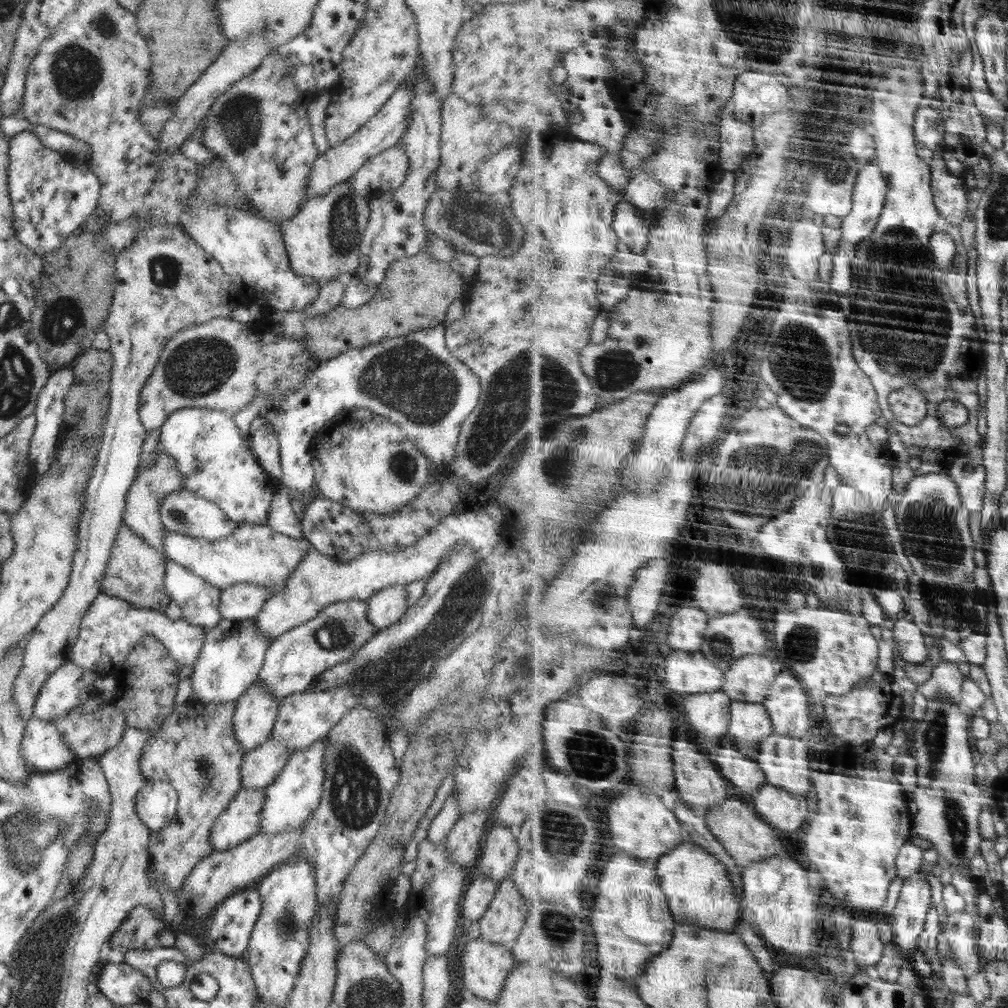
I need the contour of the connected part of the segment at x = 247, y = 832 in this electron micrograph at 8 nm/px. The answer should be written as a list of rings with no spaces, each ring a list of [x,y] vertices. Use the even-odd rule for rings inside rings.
[[[241,788],[216,818],[211,828],[209,843],[214,851],[231,849],[233,846],[248,840],[259,830],[261,810],[266,800],[265,788]]]

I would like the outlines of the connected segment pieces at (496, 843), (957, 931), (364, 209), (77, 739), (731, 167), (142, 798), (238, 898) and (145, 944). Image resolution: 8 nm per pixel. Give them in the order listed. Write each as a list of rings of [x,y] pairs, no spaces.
[[[508,826],[492,827],[484,840],[480,859],[476,860],[482,875],[496,882],[510,878],[519,851],[515,837],[514,829]]]
[[[967,911],[949,913],[943,935],[950,940],[953,954],[967,976],[970,978],[978,975],[983,970],[980,962],[982,947],[976,936],[974,916]]]
[[[351,179],[334,185],[327,193],[320,196],[313,196],[305,200],[300,210],[291,218],[279,222],[285,249],[291,264],[291,269],[301,276],[310,276],[318,280],[322,286],[326,282],[339,279],[342,285],[346,285],[348,279],[354,279],[355,270],[359,265],[361,236],[364,234],[369,219],[369,200],[360,196],[350,188]]]
[[[92,694],[83,703],[70,709],[70,712],[56,717],[53,723],[77,760],[97,759],[101,754],[105,754],[109,748],[115,747],[120,742],[124,729],[128,727],[123,712],[115,705],[104,704],[96,694]]]
[[[723,114],[720,120],[722,135],[722,170],[737,171],[742,162],[756,150],[754,128],[735,114]]]
[[[161,780],[148,781],[135,798],[139,819],[152,831],[162,830],[176,814],[177,792]]]
[[[256,885],[238,890],[214,910],[209,940],[214,950],[244,958],[252,929],[261,913],[262,899]]]
[[[135,906],[120,923],[107,943],[111,950],[126,954],[129,950],[148,950],[160,946],[159,934],[166,926],[149,906]]]

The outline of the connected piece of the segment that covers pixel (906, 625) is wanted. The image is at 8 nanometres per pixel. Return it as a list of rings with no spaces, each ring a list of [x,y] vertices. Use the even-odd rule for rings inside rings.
[[[903,615],[900,618],[895,619],[893,623],[893,630],[895,632],[895,641],[898,644],[896,652],[901,654],[902,658],[907,663],[912,664],[924,664],[930,660],[930,649],[928,644],[924,642],[923,628],[909,615]]]

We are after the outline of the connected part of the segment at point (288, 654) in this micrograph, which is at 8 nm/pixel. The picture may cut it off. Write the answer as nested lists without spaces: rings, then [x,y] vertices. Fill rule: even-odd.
[[[363,600],[335,602],[323,608],[313,621],[300,624],[272,639],[256,681],[280,699],[294,693],[303,693],[314,676],[352,658],[368,639],[380,632],[368,621],[368,607]]]

